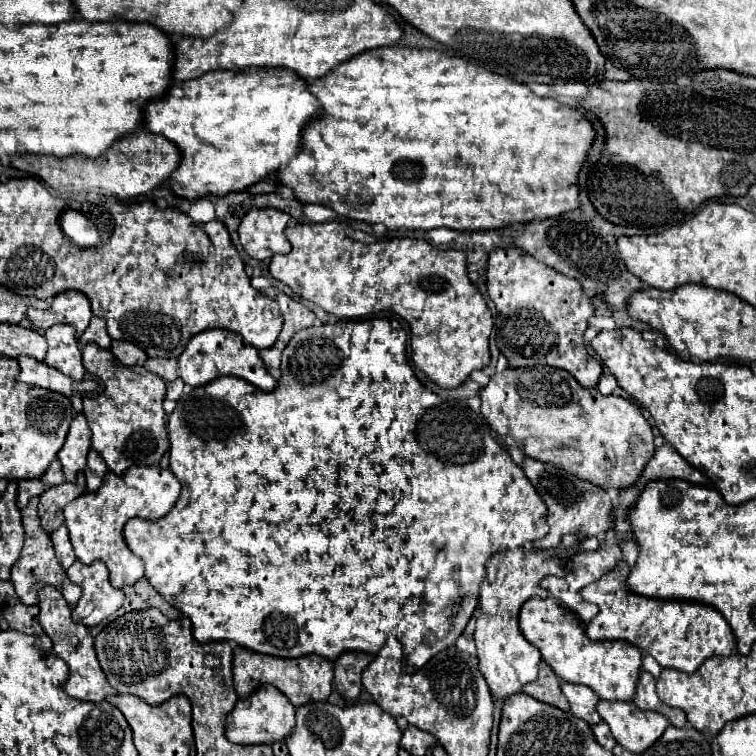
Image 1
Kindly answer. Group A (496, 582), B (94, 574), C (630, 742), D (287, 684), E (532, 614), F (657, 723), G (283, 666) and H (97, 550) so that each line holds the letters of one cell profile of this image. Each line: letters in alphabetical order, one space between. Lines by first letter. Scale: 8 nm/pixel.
A
B
C F
D G
E
H

